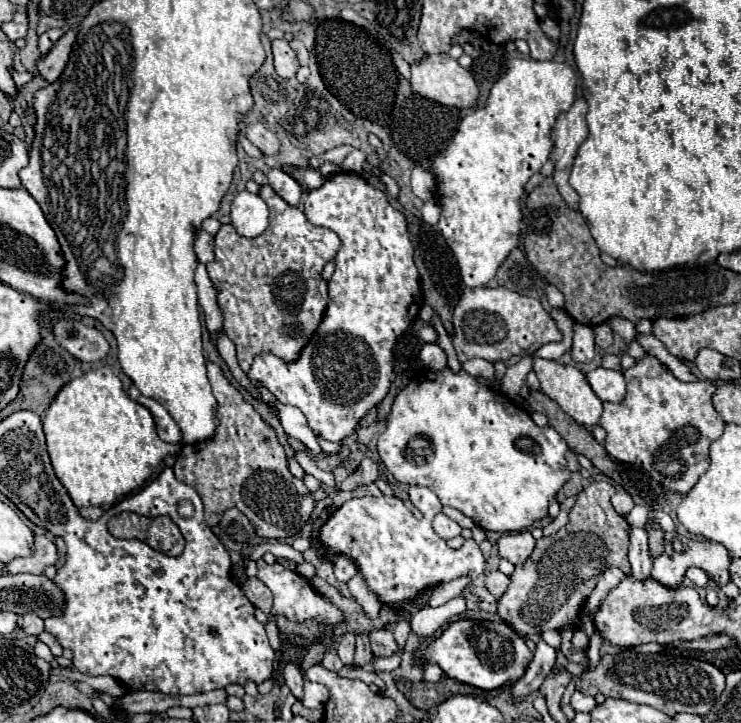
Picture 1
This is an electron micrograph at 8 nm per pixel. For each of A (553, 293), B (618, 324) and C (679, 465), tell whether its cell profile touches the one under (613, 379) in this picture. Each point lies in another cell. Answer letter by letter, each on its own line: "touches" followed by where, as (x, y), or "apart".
A: apart
B: apart
C: touches (625, 392)

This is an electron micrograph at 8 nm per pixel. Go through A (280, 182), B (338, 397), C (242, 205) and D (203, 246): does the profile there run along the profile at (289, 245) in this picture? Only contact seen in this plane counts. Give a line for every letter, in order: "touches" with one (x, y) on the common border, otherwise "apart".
A: touches (280, 197)
B: touches (303, 346)
C: touches (265, 228)
D: touches (213, 251)

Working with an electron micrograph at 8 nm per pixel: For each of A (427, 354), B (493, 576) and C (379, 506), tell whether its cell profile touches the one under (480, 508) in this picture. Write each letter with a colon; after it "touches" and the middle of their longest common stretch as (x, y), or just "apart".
A: touches (436, 369)
B: apart
C: touches (430, 490)

